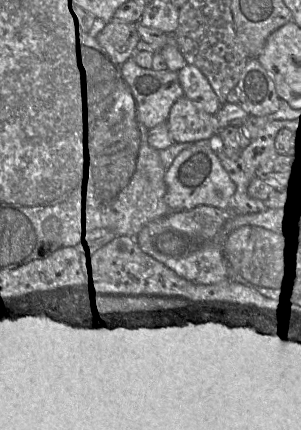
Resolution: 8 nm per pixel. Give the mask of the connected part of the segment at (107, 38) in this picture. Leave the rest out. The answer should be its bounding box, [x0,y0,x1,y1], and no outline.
[97,21,140,67]

